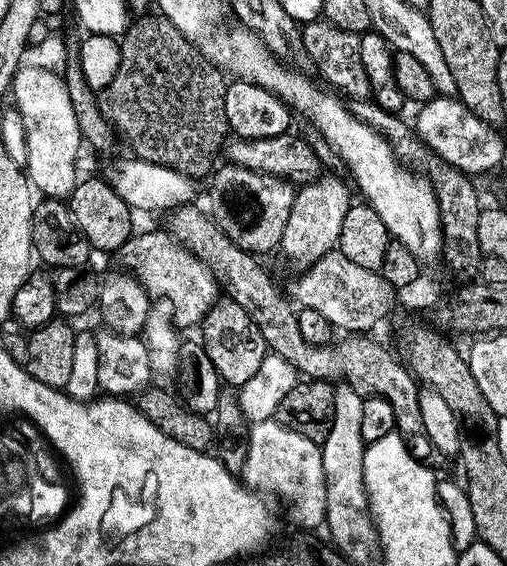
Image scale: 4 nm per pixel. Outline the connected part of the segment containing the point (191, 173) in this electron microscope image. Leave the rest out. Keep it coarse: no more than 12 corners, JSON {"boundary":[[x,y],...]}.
{"boundary":[[135,17],[99,110],[133,157],[205,179],[227,79]]}

